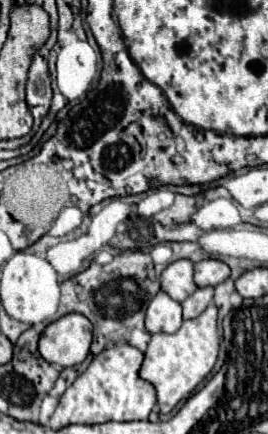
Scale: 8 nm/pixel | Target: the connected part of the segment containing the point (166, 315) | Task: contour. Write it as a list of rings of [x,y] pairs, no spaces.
[[[159,292],[149,308],[147,308],[147,314],[145,314],[145,328],[151,332],[151,334],[157,334],[157,332],[167,332],[167,334],[173,334],[181,328],[181,304],[175,302],[167,292]]]

